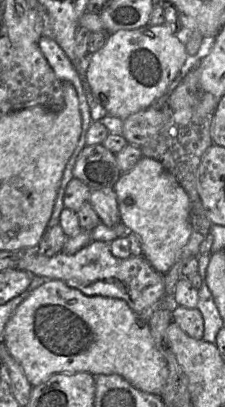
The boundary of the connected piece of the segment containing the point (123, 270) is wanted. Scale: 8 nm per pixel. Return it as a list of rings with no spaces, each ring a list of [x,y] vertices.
[[[91,241],[89,245],[72,255],[59,253],[45,257],[36,254],[35,251],[24,251],[17,269],[25,270],[32,276],[61,280],[86,296],[121,299],[148,324],[154,312],[163,308],[164,303],[168,303],[164,274],[157,272],[143,255],[131,255],[126,259],[114,257],[110,252],[109,243],[103,241]]]

